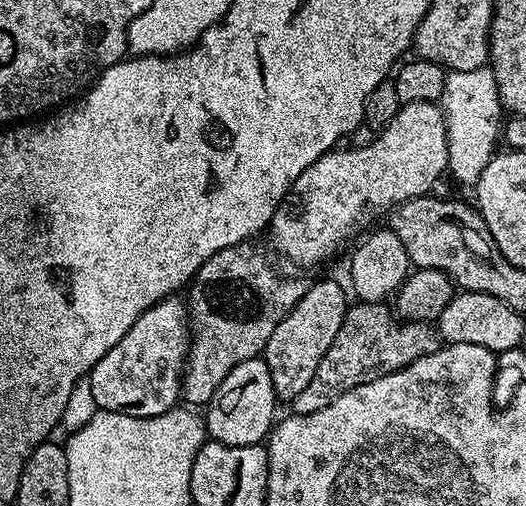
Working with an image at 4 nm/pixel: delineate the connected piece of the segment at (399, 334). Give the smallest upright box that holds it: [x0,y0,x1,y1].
[293,302,441,416]

